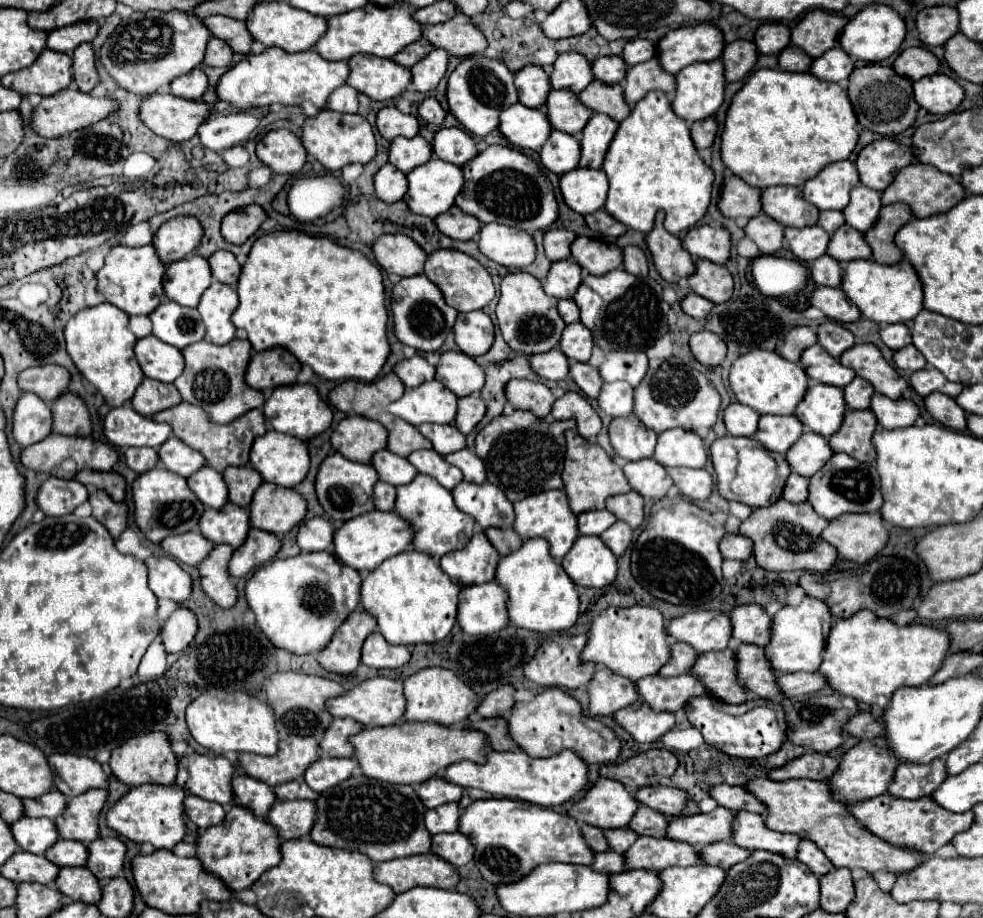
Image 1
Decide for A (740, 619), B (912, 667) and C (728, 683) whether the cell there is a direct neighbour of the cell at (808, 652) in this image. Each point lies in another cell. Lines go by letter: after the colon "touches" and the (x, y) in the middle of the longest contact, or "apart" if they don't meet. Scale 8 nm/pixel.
A: touches (769, 633)
B: touches (824, 645)
C: apart

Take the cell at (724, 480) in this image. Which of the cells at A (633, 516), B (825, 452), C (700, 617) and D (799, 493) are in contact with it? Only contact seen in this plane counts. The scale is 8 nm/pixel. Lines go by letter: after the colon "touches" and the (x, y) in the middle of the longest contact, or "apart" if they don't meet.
A: apart
B: touches (787, 462)
C: apart
D: touches (785, 484)

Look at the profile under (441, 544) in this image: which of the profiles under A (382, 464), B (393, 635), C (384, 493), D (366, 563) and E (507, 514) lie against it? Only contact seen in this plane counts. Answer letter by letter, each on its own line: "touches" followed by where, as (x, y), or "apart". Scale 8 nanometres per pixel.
A: touches (409, 482)
B: touches (425, 553)
C: touches (396, 498)
D: touches (409, 523)
E: touches (461, 509)

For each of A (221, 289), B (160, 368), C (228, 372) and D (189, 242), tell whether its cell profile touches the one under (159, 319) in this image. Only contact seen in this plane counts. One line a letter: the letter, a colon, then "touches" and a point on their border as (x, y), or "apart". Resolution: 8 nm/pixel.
A: touches (203, 321)
B: touches (166, 343)
C: touches (193, 342)
D: apart

